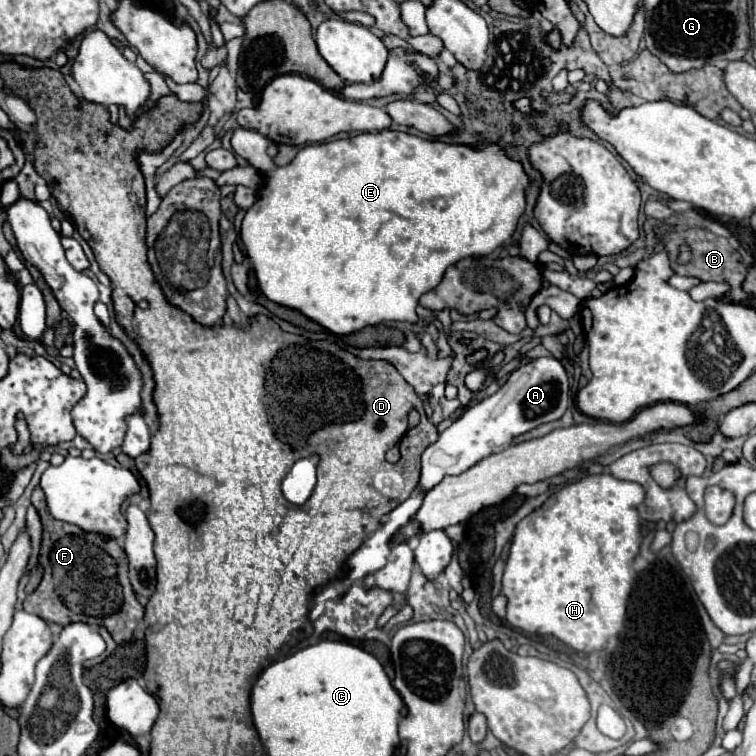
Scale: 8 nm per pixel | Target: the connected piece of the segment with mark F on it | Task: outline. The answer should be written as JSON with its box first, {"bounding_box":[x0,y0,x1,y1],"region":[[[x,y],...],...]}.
{"bounding_box":[24,487,144,643],"region":[[[40,487],[32,491],[32,505],[38,509],[44,523],[44,537],[38,557],[40,565],[44,567],[44,575],[38,589],[24,599],[24,609],[42,617],[48,623],[70,625],[82,621],[106,627],[116,643],[128,643],[136,625],[144,617],[144,607],[138,603],[134,589],[130,587],[128,559],[118,541],[52,519]]]}

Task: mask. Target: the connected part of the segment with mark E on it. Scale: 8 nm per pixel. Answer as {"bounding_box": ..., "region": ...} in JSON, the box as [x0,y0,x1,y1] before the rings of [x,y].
{"bounding_box":[232,129,528,337],"region":[[[234,129],[232,133],[232,149],[236,155],[244,157],[260,175],[264,177],[262,187],[258,189],[258,199],[256,203],[246,211],[242,227],[240,227],[240,239],[246,247],[246,259],[250,263],[250,269],[254,271],[260,291],[274,303],[290,307],[312,319],[314,323],[322,325],[334,335],[346,337],[352,335],[366,325],[380,325],[384,321],[408,321],[408,323],[424,323],[416,315],[416,305],[418,299],[426,293],[432,291],[440,281],[444,271],[458,263],[458,259],[464,257],[474,257],[474,255],[490,255],[494,249],[498,249],[502,243],[506,243],[518,223],[518,217],[524,213],[526,207],[526,197],[524,197],[524,187],[528,185],[528,177],[522,171],[522,165],[518,161],[508,159],[498,145],[484,145],[484,147],[466,147],[466,145],[446,145],[438,141],[426,141],[402,131],[376,131],[376,133],[362,133],[350,139],[336,139],[336,141],[326,141],[326,143],[316,143],[316,145],[306,145],[302,147],[296,157],[288,165],[274,165],[272,157],[267,153],[270,140],[264,135],[252,129]]]}

